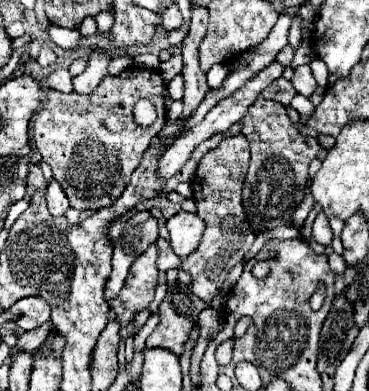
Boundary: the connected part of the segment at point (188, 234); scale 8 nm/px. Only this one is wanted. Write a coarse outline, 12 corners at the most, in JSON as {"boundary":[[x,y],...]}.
{"boundary":[[178,212],[166,222],[170,244],[186,258],[200,244],[206,224]]}

